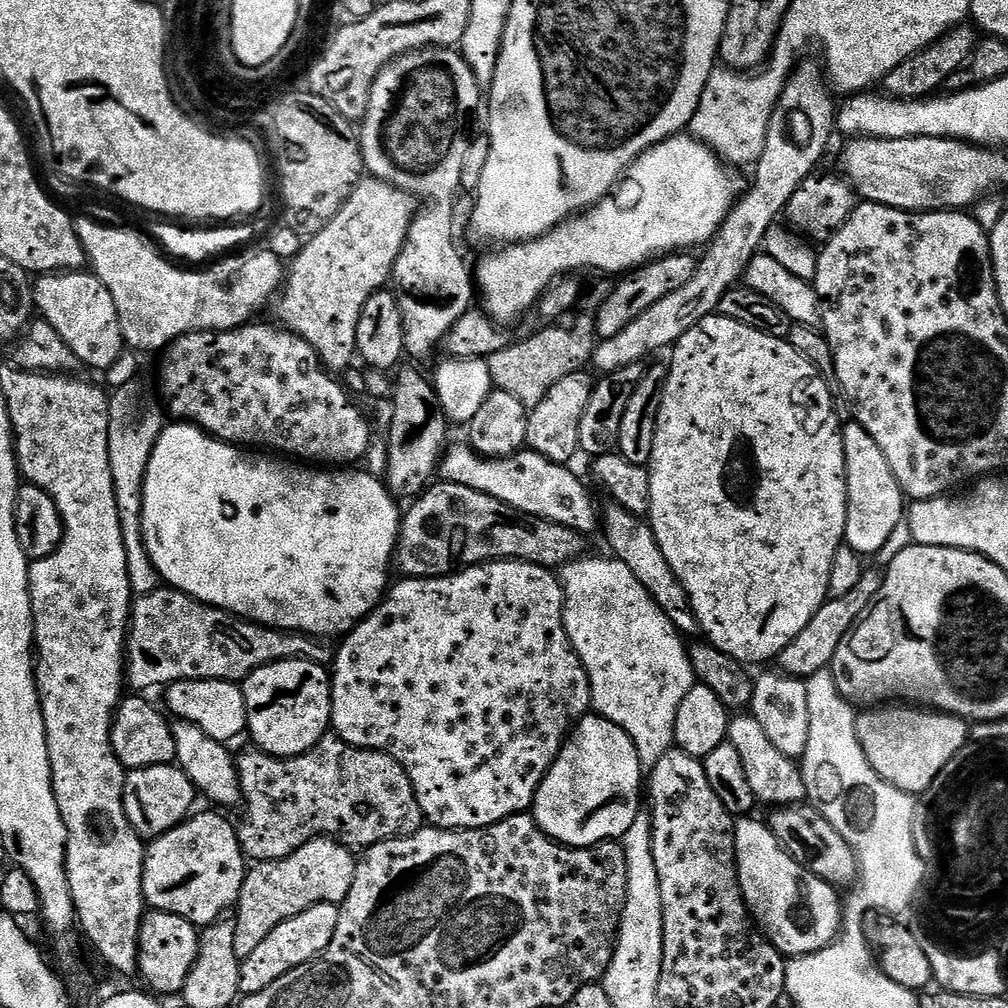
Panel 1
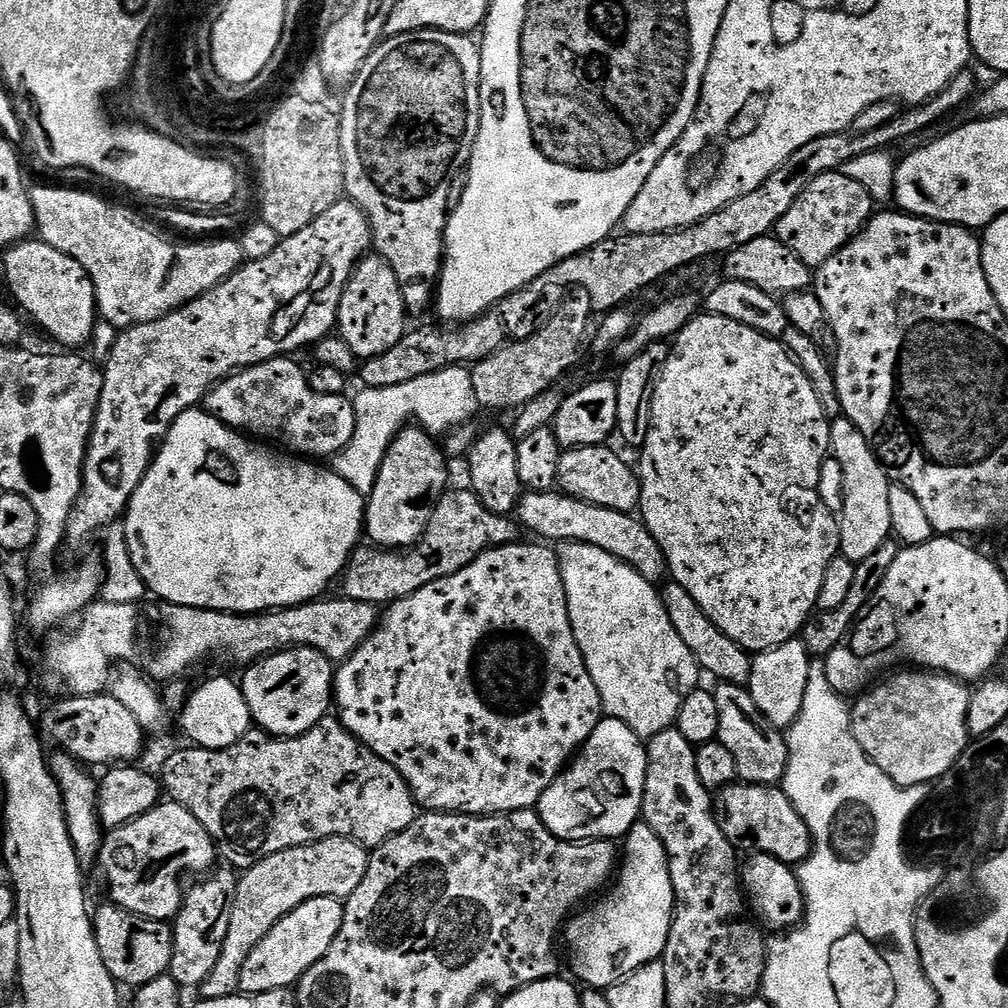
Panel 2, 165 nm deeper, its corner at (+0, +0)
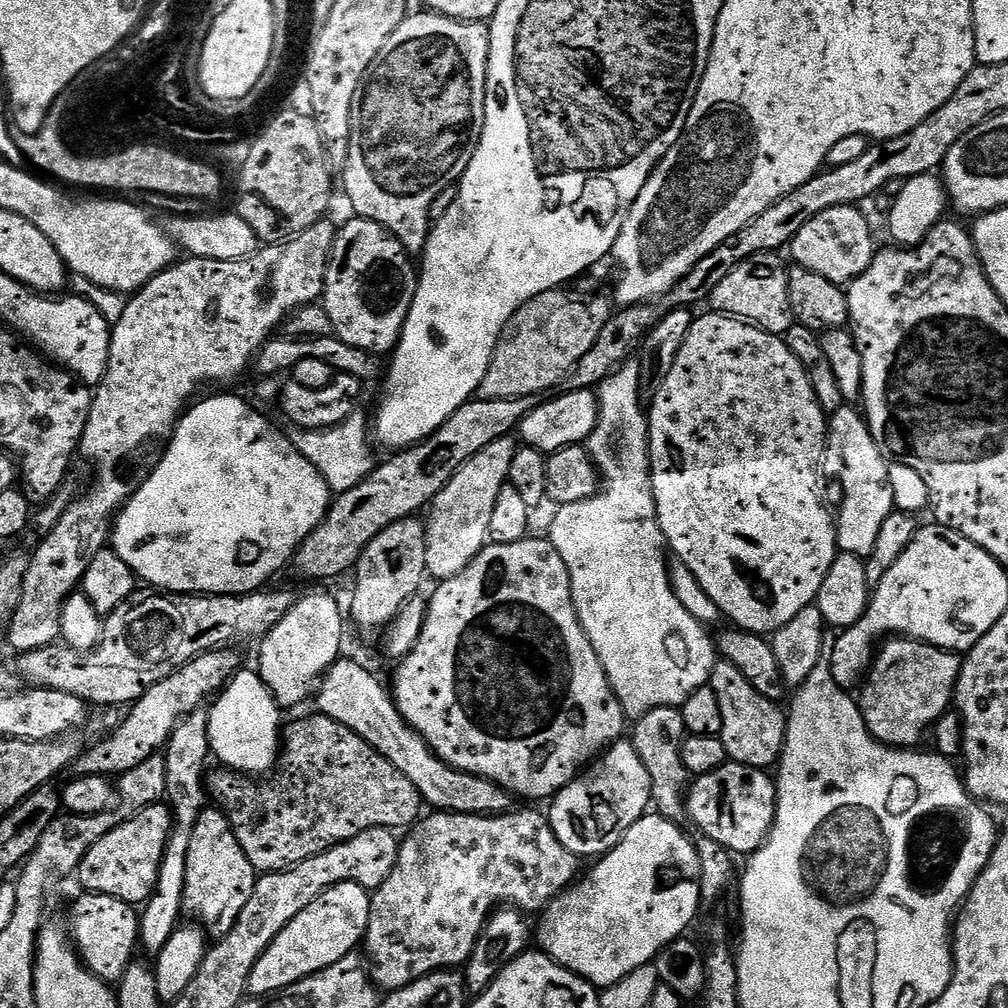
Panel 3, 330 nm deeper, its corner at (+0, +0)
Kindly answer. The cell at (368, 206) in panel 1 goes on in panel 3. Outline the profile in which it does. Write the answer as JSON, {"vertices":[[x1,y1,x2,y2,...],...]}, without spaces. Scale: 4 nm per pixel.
{"vertices":[[327,219,320,220,314,226,310,226,310,230,306,230,302,234,293,236,290,240,285,240,283,244,274,244,271,246,261,247,252,256,247,256,244,260,235,260,234,262,222,262,221,260,211,260,210,258,191,258,181,259,172,265,171,268,160,272,152,281,141,288,127,301,125,312,121,316,121,320,111,325,112,341,110,342,110,354,108,355,108,365,106,366,106,374,99,384,95,385,94,395,92,397,92,405,90,406,90,414,86,418,86,426,84,433,80,439,79,455,85,456,90,463,96,467,96,481,92,484,92,489,88,493,81,495,73,504,67,508,62,514,62,518,58,518,51,525,53,528,49,530,48,537,41,542,36,548,36,553,31,553,28,569,26,570,26,578,22,582,22,602,18,606,18,610,14,614,14,622,8,631,7,647,10,646,17,653,29,652,30,650,38,650,39,648,48,648,51,644,57,643,61,639,60,627,62,626,63,606,69,596,77,591,78,585,83,581,84,575,87,574,88,567,100,551,106,548,110,540,110,533,114,527,114,517,119,513,122,505,127,501,130,495,130,488,127,488,122,481,116,480,116,467,120,464,123,456,128,456,143,440,148,440,151,436,156,436,159,432,165,434,173,431,174,425,184,415,186,409,193,403,196,391,203,384,220,384,223,380,232,380,235,376,240,376,244,372,244,367,248,363,253,363,254,357,263,348,267,340,273,339,276,327,278,329,288,320,293,313,299,311,308,305,315,305,324,294,324,279,326,278,326,270,328,269,328,259,332,253,332,244,336,241,336,228,328,225]]}

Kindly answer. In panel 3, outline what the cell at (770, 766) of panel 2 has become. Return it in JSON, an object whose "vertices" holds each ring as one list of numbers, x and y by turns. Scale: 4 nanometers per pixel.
{"vertices":[[723,658,717,659,712,671,710,687,714,690,714,694,718,694,718,702,722,706,722,730,719,738,726,746,728,760,731,763,745,764,751,768,771,769,771,764,773,767,779,761,780,753,784,751,786,716,783,711,780,713,781,705,777,701,767,700,765,696,758,694,758,690,754,690,754,686,746,678,746,674,742,674,742,670,738,670,736,666]]}

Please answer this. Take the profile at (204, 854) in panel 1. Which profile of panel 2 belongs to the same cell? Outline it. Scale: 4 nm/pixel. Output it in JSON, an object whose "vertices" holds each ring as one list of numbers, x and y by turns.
{"vertices":[[161,802,151,808,146,814,134,818,120,828,113,828,105,835,100,846,98,864,104,867,104,876,108,879,108,892,111,903,124,908,134,916,145,916,151,920,175,921,180,912,180,904,184,900,185,885,180,885,187,872,204,874,213,867,218,860,218,849,210,838,206,826,190,814,181,804]]}

